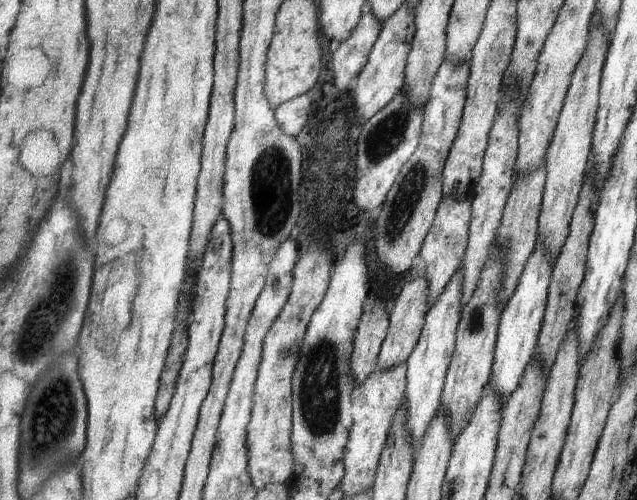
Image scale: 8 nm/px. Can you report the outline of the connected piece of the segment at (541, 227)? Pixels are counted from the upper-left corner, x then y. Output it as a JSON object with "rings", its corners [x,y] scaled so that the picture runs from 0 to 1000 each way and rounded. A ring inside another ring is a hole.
{"rings":[[[934,50],[926,52],[923,76],[893,164],[885,200],[871,244],[868,274],[852,320],[856,362],[845,426],[845,452],[840,484],[849,490],[868,532],[870,518],[892,472],[893,444],[904,412],[918,344],[923,336],[928,264],[931,258],[940,160],[954,86],[948,66]]]}

